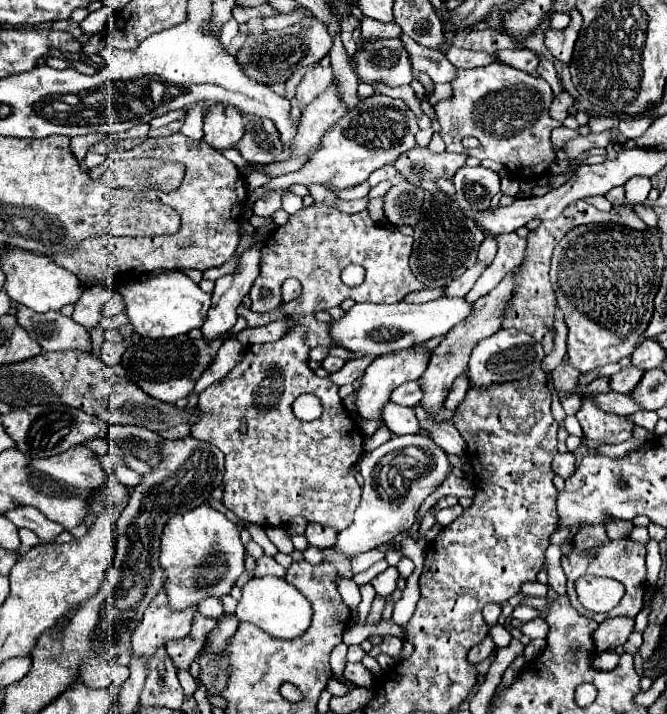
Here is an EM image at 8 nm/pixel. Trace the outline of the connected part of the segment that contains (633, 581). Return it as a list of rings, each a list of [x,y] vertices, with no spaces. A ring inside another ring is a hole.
[[[625,538],[625,540],[613,540],[613,542],[597,548],[597,558],[589,558],[585,550],[575,550],[573,548],[573,552],[569,556],[563,556],[561,564],[563,564],[563,570],[567,574],[567,596],[571,600],[571,606],[579,614],[593,618],[595,622],[601,622],[601,620],[611,618],[611,616],[629,616],[629,618],[635,618],[641,612],[641,608],[643,608],[643,594],[645,594],[645,586],[647,586],[647,580],[645,580],[645,546],[643,544],[633,542],[629,538]],[[585,574],[611,576],[611,578],[619,580],[625,586],[625,596],[621,598],[621,602],[611,612],[595,614],[595,612],[589,612],[587,608],[581,606],[581,602],[577,600],[577,592],[575,592],[575,580],[581,578],[581,576],[585,576]]]

